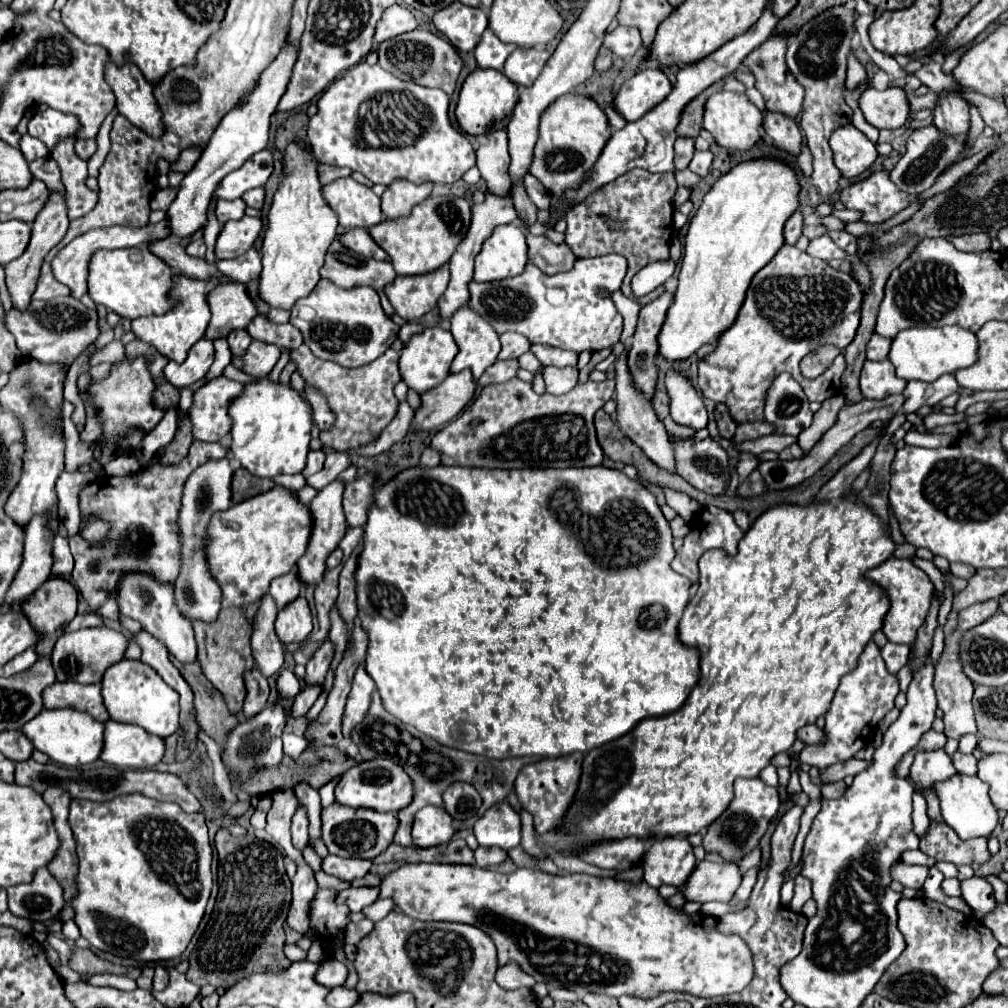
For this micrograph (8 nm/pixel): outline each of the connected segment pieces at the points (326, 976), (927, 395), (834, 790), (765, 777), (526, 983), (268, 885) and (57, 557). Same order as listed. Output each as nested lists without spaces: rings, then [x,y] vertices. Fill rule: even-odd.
[[[324,960],[320,964],[320,970],[316,974],[316,980],[320,980],[320,984],[328,986],[328,988],[336,988],[342,986],[348,978],[348,968],[342,962],[336,960]]]
[[[952,374],[948,376],[940,376],[940,380],[934,380],[934,382],[920,382],[920,380],[912,380],[908,382],[906,390],[904,390],[904,396],[906,396],[906,402],[904,402],[904,412],[916,412],[920,406],[928,404],[936,404],[940,402],[942,398],[946,398],[948,394],[954,394],[958,390],[958,382]]]
[[[832,782],[832,784],[824,784],[820,790],[822,790],[824,798],[840,798],[846,790],[846,784],[844,782]]]
[[[769,764],[763,769],[760,772],[759,777],[766,785],[778,787],[777,769],[772,764]]]
[[[516,962],[498,966],[496,982],[502,988],[534,988],[534,984],[536,984],[536,980],[532,976],[528,976]]]
[[[222,828],[216,834],[218,850],[218,898],[212,918],[190,954],[186,978],[196,986],[212,984],[230,988],[236,980],[256,972],[276,972],[292,962],[284,956],[284,922],[290,906],[290,880],[284,870],[282,850],[258,838],[228,838]]]
[[[64,536],[54,538],[54,576],[68,576],[72,572],[72,554],[68,548],[68,540]]]

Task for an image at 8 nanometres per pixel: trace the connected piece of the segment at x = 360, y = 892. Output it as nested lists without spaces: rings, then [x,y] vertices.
[[[352,886],[348,890],[342,890],[336,900],[340,900],[340,904],[348,904],[352,912],[362,912],[366,906],[376,902],[378,894],[380,894],[380,888],[354,888]]]

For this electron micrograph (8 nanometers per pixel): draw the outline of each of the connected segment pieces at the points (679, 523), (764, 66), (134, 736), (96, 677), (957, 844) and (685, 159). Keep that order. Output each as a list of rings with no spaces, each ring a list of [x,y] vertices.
[[[674,518],[674,520],[670,522],[670,528],[672,528],[672,532],[674,532],[674,536],[676,536],[676,538],[686,538],[686,536],[688,536],[688,532],[690,532],[688,522],[686,522],[686,520],[682,520],[682,518]]]
[[[772,34],[768,38],[768,42],[760,44],[760,48],[752,50],[746,58],[744,58],[744,66],[748,66],[748,70],[756,76],[756,88],[760,90],[760,94],[766,100],[766,110],[768,112],[780,112],[788,118],[796,118],[800,114],[802,108],[802,98],[804,98],[804,90],[800,88],[800,84],[796,84],[792,80],[792,74],[786,68],[786,44],[788,38]]]
[[[104,722],[104,750],[100,760],[118,768],[152,768],[162,760],[164,742],[134,724]]]
[[[106,626],[66,632],[58,638],[58,642],[52,650],[52,666],[56,672],[56,680],[72,680],[72,682],[80,682],[80,684],[98,684],[102,680],[104,670],[108,666],[112,666],[114,662],[124,658],[126,646],[128,646],[126,638],[120,632],[110,630]]]
[[[930,824],[930,830],[924,838],[920,838],[920,850],[934,860],[948,860],[956,866],[960,864],[984,864],[988,862],[988,848],[986,840],[970,840],[964,844],[952,828],[946,824]]]
[[[680,136],[674,144],[674,168],[676,170],[684,170],[692,156],[694,156],[694,140],[692,138],[686,138],[686,136]]]

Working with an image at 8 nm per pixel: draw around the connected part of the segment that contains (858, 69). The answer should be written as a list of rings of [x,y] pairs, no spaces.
[[[851,51],[848,55],[846,86],[848,86],[848,88],[856,88],[856,86],[866,78],[865,68],[855,57],[854,51]]]

